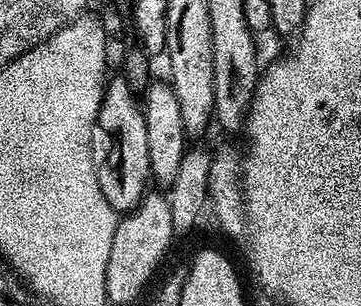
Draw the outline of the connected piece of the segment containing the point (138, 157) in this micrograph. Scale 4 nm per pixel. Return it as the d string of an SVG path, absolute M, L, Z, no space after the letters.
M112 77L107 83L106 91L103 95L103 107L99 110L98 125L103 126L109 133L115 134L115 150L119 153L119 162L115 162L111 166L111 170L104 169L99 176L99 183L105 192L105 196L109 200L109 204L117 212L130 212L138 209L140 202L143 201L144 195L148 193L149 187L147 182L152 181L151 165L149 164L149 136L145 130L145 116L143 115L143 106L135 99L136 91L133 89L132 83L128 82L126 77Z

